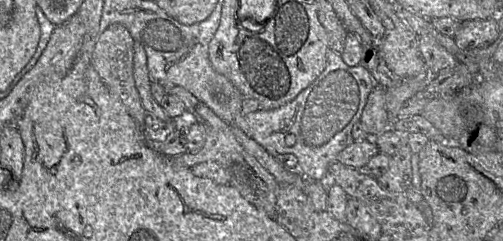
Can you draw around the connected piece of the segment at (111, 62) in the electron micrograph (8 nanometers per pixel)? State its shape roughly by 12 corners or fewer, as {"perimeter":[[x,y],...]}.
{"perimeter":[[123,25],[100,33],[91,65],[142,129],[135,41]]}

